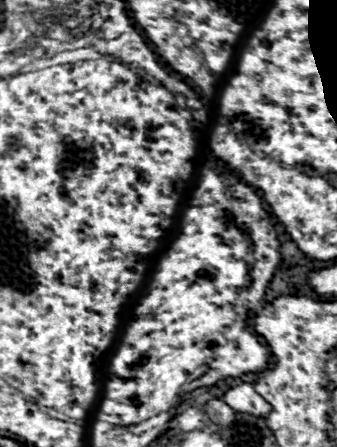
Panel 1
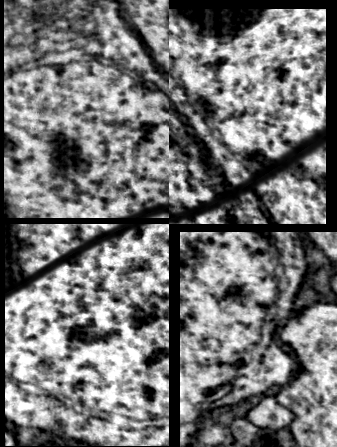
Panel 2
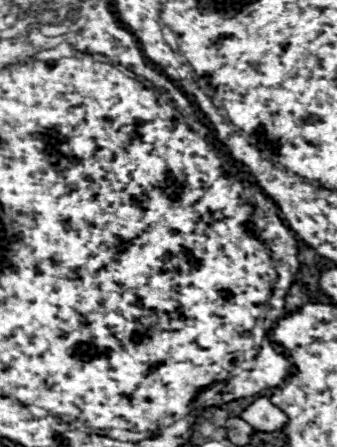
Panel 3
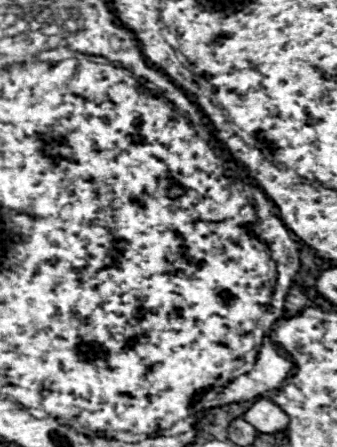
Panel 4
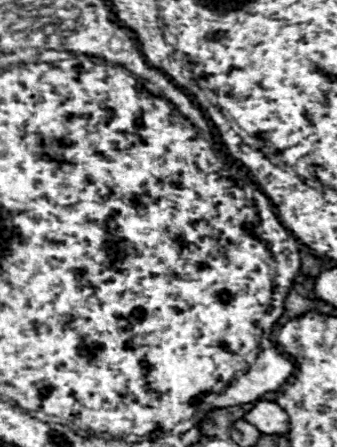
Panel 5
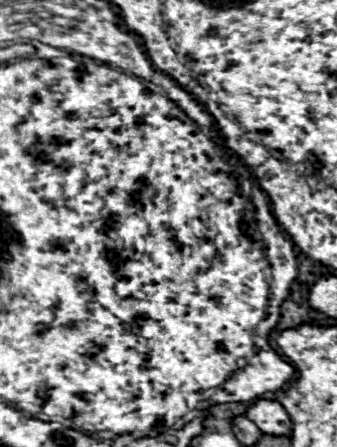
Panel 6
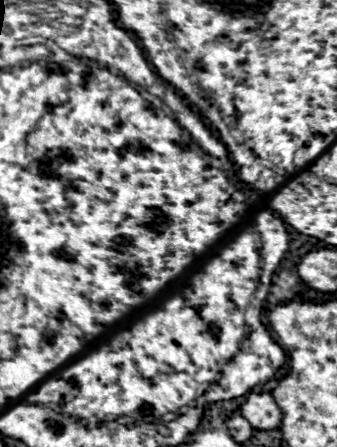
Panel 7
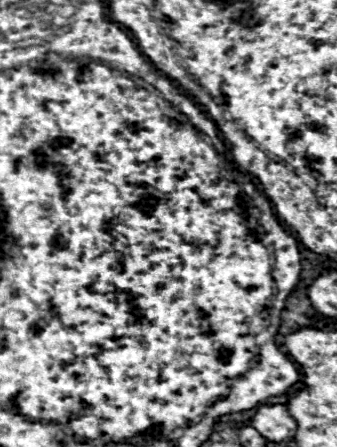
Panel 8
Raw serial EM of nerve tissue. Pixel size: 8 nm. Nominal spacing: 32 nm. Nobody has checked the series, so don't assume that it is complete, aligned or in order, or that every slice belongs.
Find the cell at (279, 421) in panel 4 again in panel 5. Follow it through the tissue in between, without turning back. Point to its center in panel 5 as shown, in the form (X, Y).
(268, 418)

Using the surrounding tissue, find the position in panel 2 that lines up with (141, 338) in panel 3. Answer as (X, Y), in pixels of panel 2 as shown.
(140, 325)

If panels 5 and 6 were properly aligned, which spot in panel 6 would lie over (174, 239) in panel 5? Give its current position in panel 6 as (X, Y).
(171, 240)

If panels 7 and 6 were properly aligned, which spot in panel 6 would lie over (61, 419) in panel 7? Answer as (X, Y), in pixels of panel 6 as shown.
(70, 434)

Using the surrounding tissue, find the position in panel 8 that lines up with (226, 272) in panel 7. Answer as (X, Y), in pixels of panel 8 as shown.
(240, 297)

